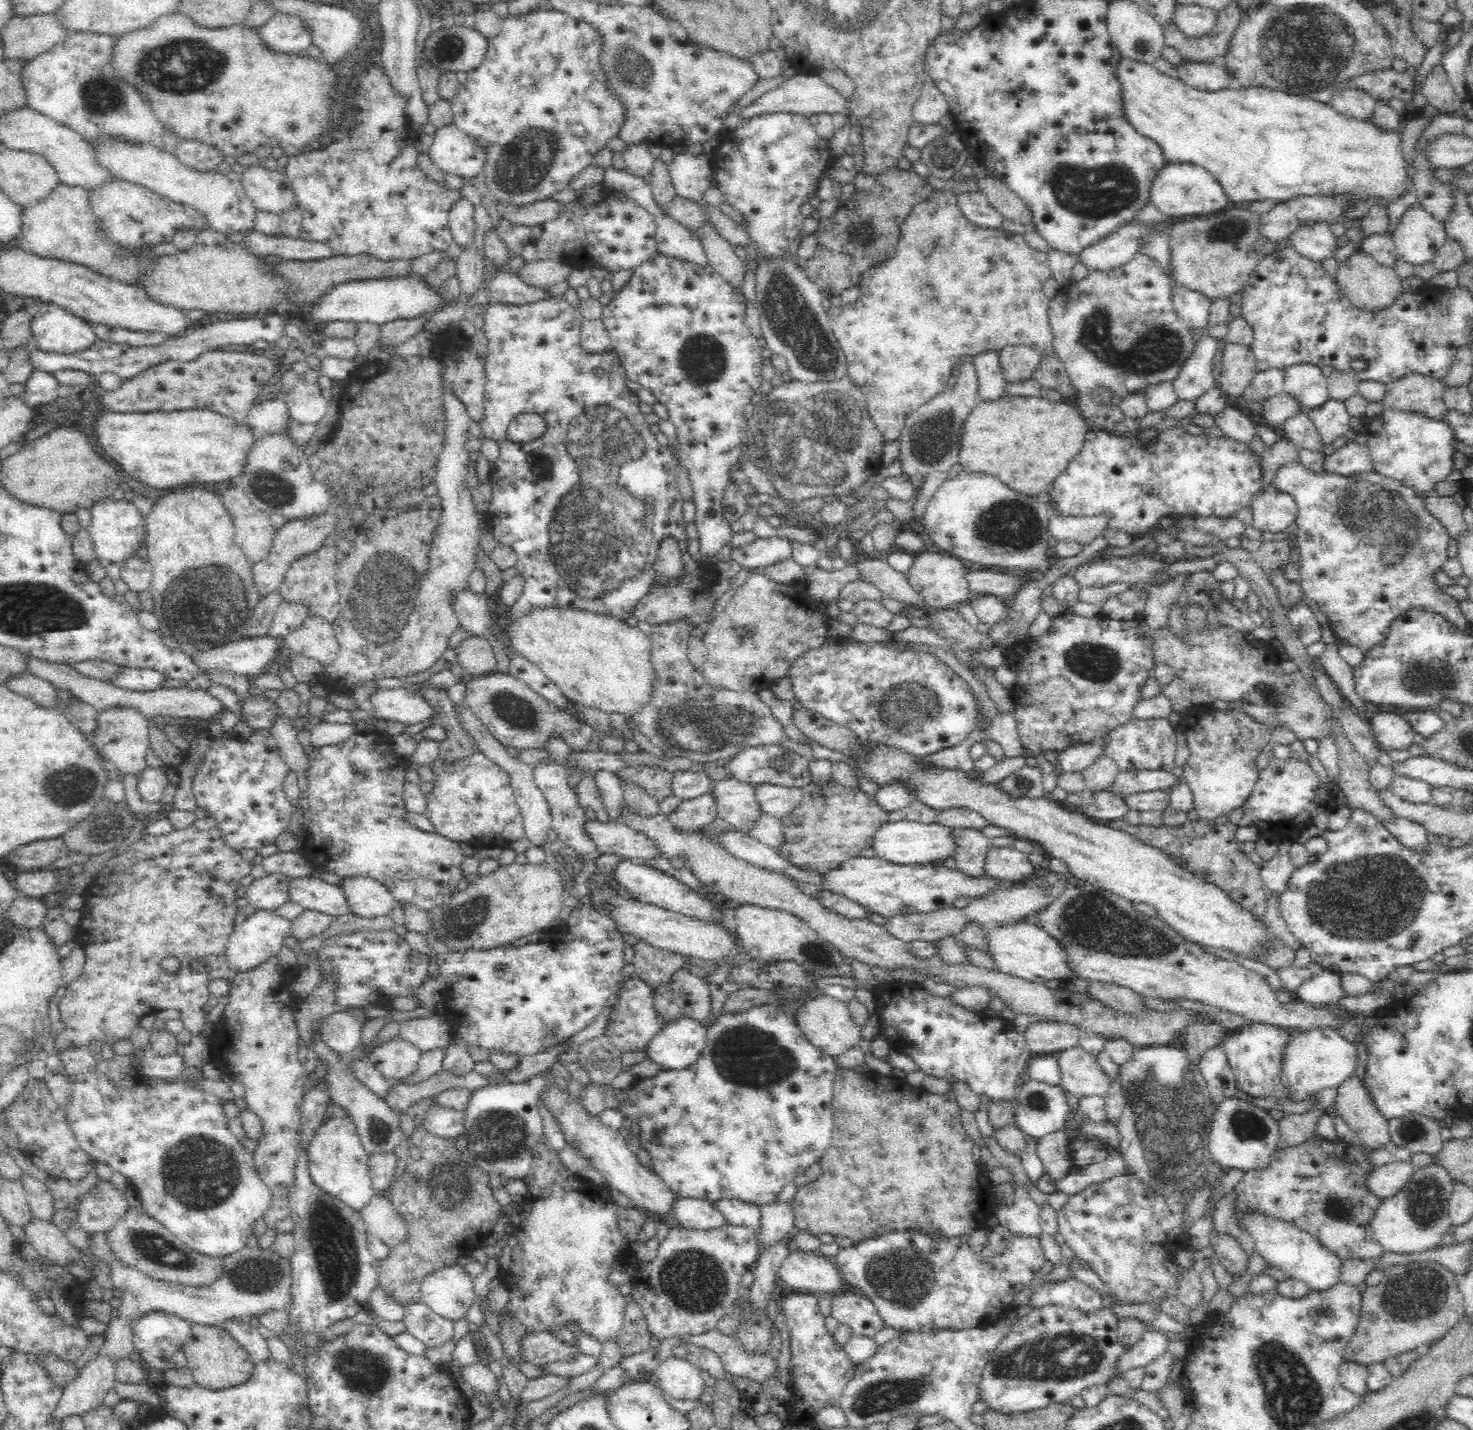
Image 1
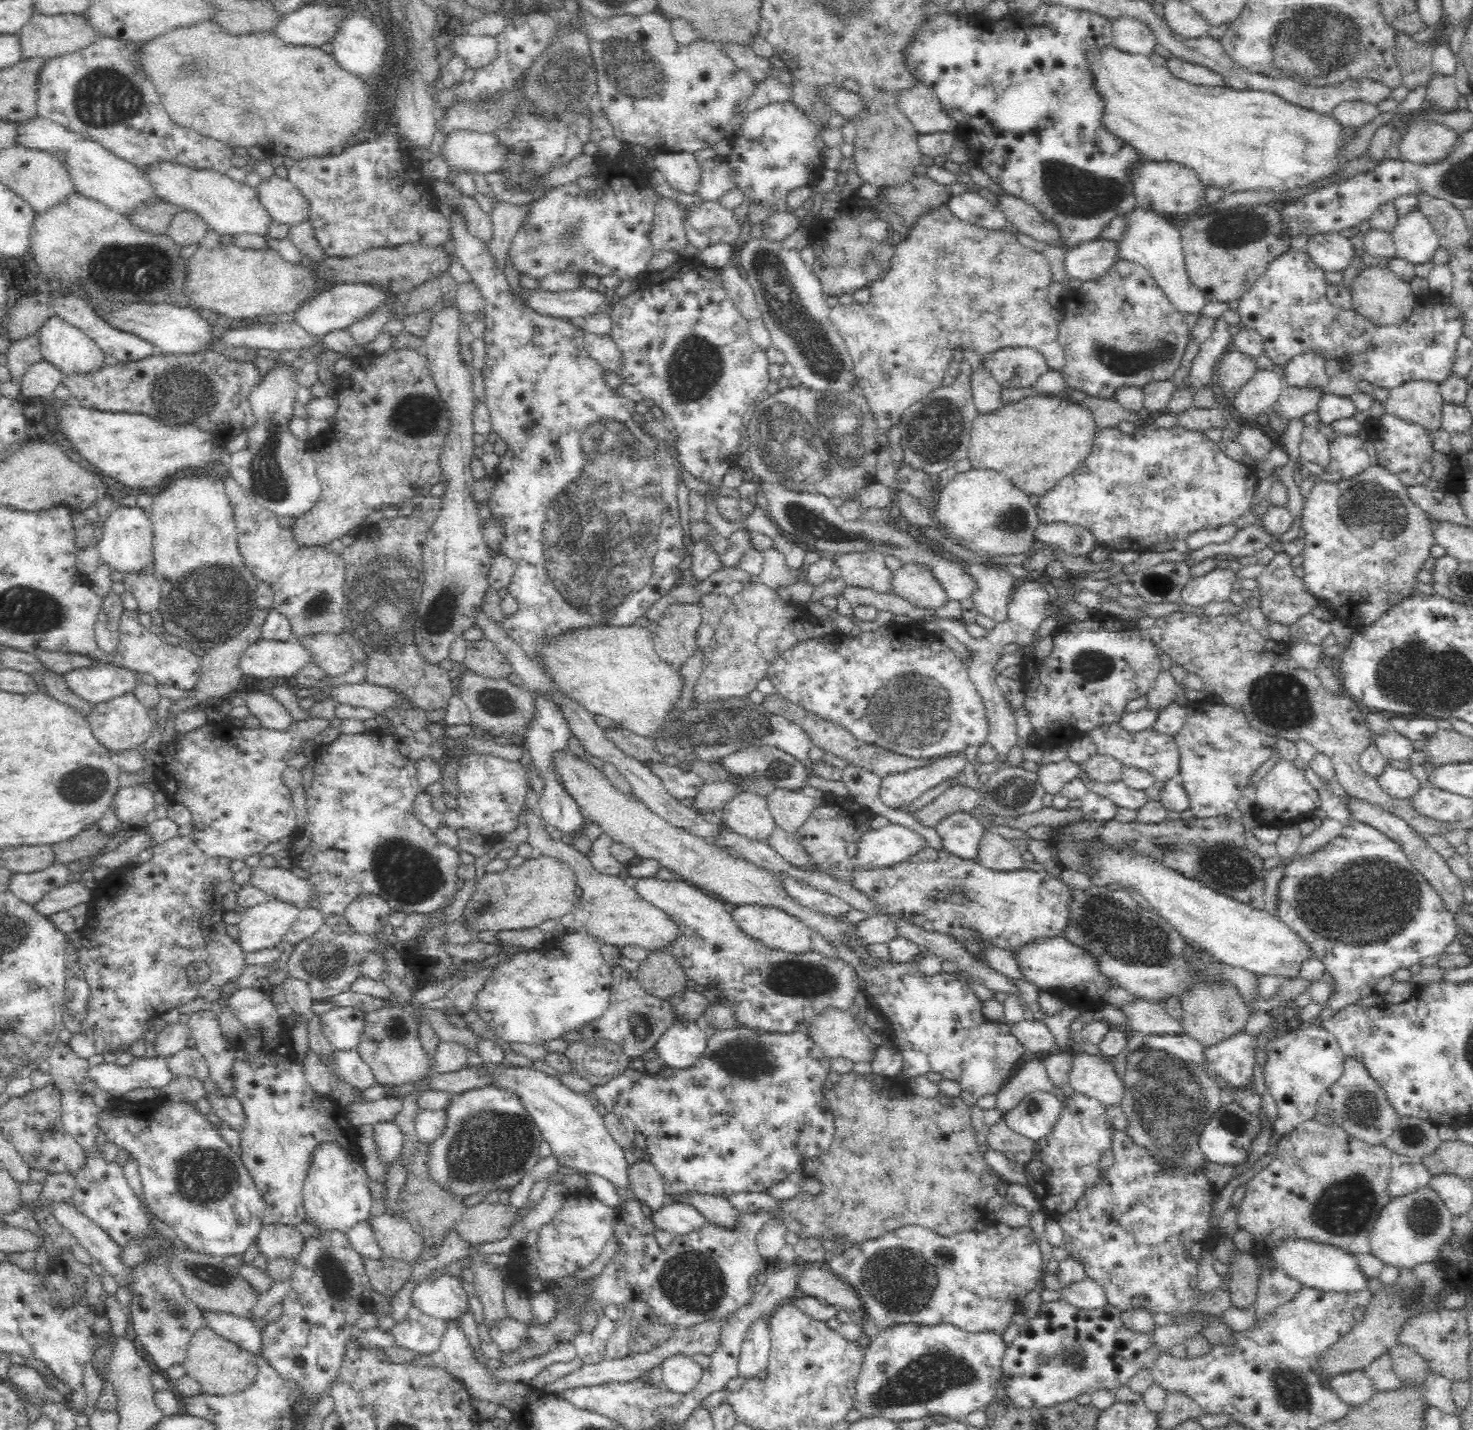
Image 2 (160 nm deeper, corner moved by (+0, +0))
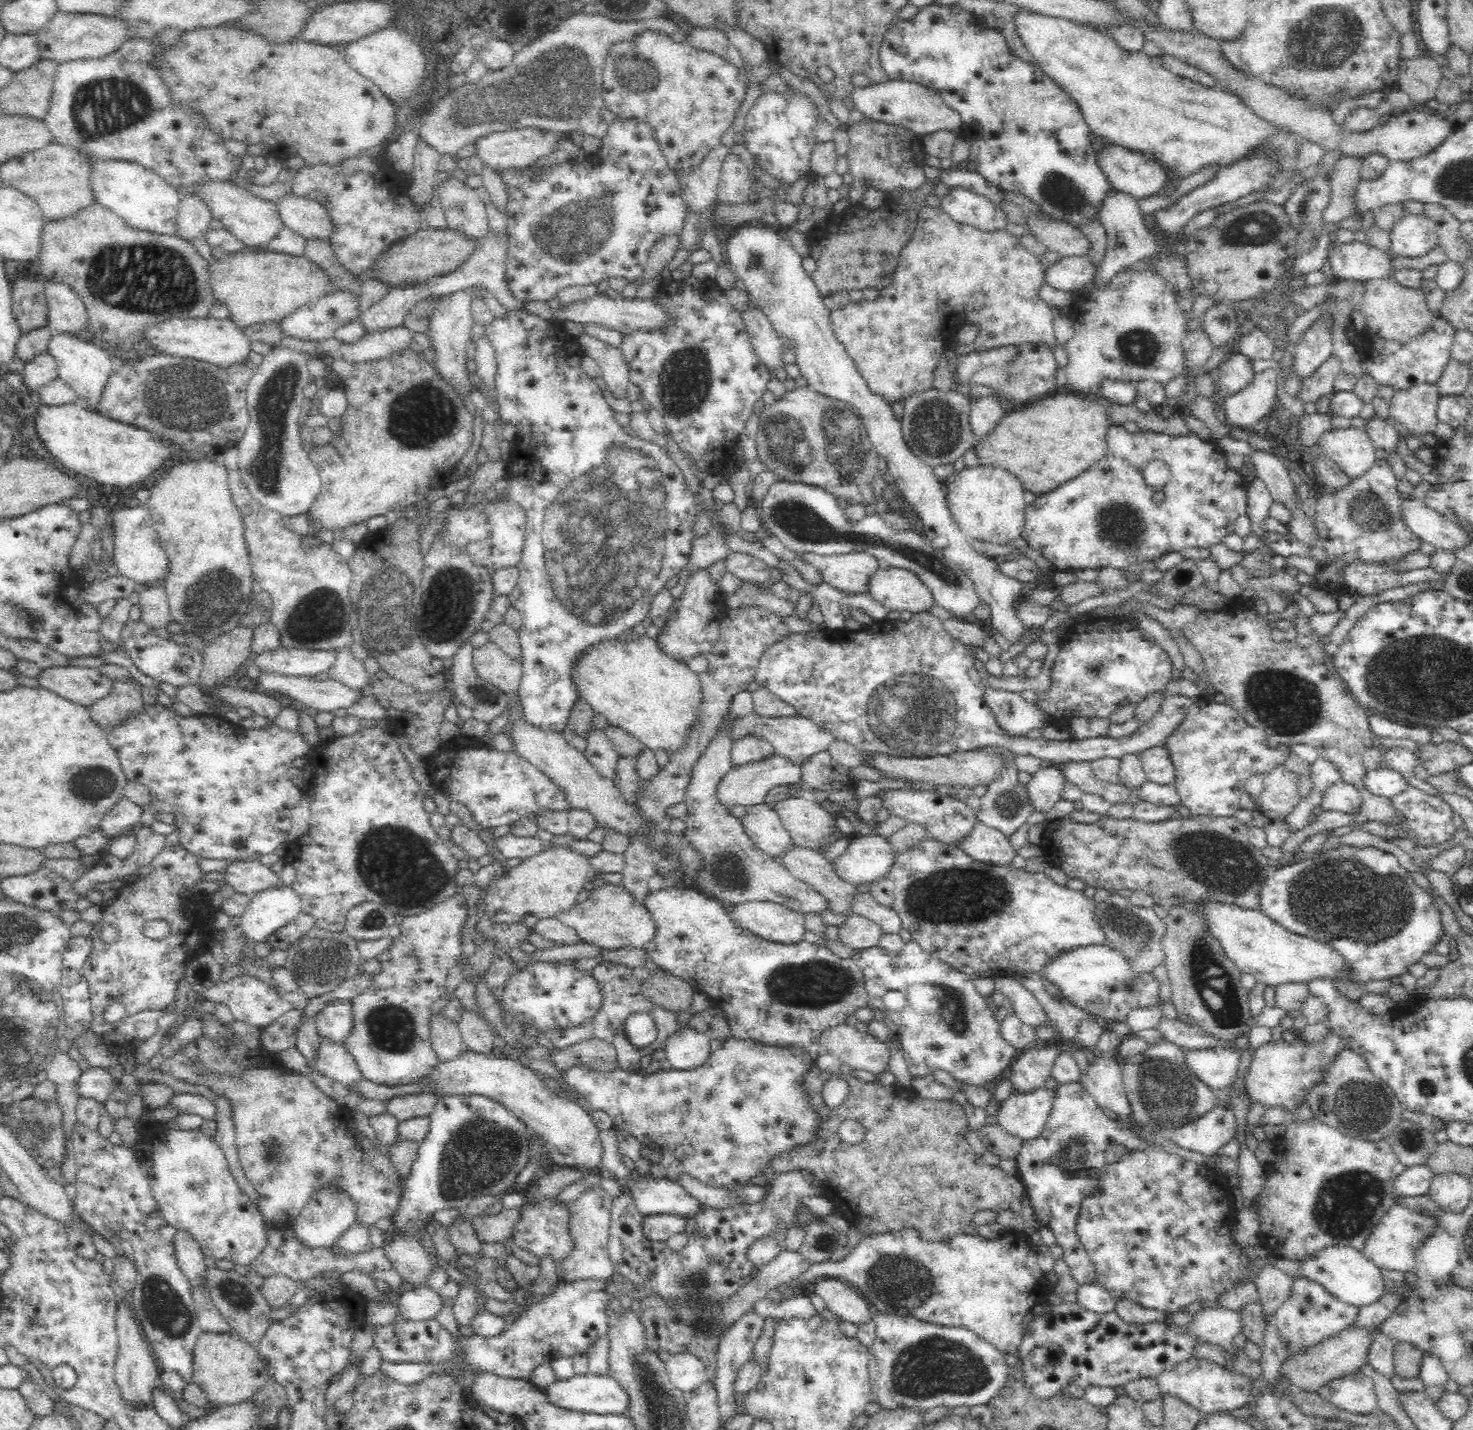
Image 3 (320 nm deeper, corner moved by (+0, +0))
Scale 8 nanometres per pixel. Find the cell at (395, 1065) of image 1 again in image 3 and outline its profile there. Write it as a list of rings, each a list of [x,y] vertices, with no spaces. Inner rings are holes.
[[[456,893],[455,895],[449,896],[444,900],[444,902],[437,904],[437,906],[430,908],[430,910],[427,910],[426,912],[422,912],[422,914],[404,917],[401,924],[402,934],[400,934],[398,938],[395,938],[392,946],[388,947],[384,952],[377,956],[378,961],[381,963],[382,970],[380,970],[379,974],[372,975],[373,983],[368,990],[358,994],[352,1001],[350,1001],[353,1009],[354,1028],[352,1028],[352,1034],[348,1036],[348,1040],[344,1042],[348,1051],[354,1055],[354,1059],[356,1060],[365,1080],[376,1084],[398,1086],[420,1081],[421,1079],[426,1078],[427,1075],[434,1073],[434,1070],[437,1070],[439,1061],[435,1050],[431,1047],[431,1038],[429,1035],[429,1020],[432,1016],[430,1006],[446,994],[445,987],[448,974],[450,974],[450,970],[458,964],[458,960],[463,957],[461,950],[461,931],[465,925],[466,916],[468,916],[468,905],[466,905],[463,895]]]

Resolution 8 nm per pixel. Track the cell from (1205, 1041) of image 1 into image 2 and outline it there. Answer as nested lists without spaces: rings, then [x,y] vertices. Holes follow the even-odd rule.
[[[1214,984],[1214,987],[1196,985],[1197,988],[1194,991],[1187,993],[1180,999],[1184,1014],[1179,1023],[1184,1033],[1199,1042],[1200,1045],[1210,1047],[1238,1034],[1238,1031],[1244,1029],[1246,1020],[1250,1016],[1250,1013],[1248,1013],[1250,1008],[1248,1008],[1248,1005],[1244,1005],[1240,995],[1236,995],[1236,991],[1232,987],[1228,988],[1227,985],[1222,988],[1223,984]]]

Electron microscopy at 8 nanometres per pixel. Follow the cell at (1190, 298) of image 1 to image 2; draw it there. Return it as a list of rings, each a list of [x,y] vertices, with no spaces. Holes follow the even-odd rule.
[[[1140,207],[1125,215],[1129,218],[1120,240],[1119,260],[1130,260],[1150,269],[1157,285],[1168,297],[1172,306],[1184,316],[1200,316],[1206,306],[1205,294],[1190,282],[1185,267],[1184,254],[1180,242],[1179,229],[1168,223],[1160,214]]]

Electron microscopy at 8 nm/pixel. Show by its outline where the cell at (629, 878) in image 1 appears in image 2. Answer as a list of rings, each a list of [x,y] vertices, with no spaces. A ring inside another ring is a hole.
[[[646,876],[629,883],[644,900],[668,913],[681,926],[685,938],[662,950],[677,958],[690,983],[720,991],[735,1008],[736,1024],[766,1031],[800,1029],[807,1033],[809,1022],[822,1010],[830,1006],[849,1010],[854,1004],[859,992],[858,977],[848,962],[830,960],[820,952],[784,955],[772,951],[744,934],[724,903],[686,881]]]

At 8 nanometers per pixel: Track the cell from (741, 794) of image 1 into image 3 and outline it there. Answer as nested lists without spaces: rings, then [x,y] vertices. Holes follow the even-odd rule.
[[[764,801],[748,805],[746,814],[738,819],[749,839],[766,854],[781,856],[782,852],[791,847],[790,835],[777,812]]]

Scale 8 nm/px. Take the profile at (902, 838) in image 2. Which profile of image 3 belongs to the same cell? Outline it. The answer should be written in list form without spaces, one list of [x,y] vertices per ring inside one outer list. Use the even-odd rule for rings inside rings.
[[[858,835],[849,839],[847,850],[834,860],[834,870],[852,884],[867,884],[892,868],[897,853],[890,837]]]

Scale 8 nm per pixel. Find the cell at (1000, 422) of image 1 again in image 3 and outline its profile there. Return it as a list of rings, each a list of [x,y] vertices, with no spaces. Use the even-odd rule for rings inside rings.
[[[1064,390],[1033,401],[1034,404],[1026,403],[1028,408],[1022,408],[1024,405],[1022,404],[1006,411],[1005,414],[1008,416],[1002,416],[1002,420],[978,441],[974,450],[976,450],[976,456],[978,456],[981,466],[994,464],[998,468],[1008,470],[1010,474],[1014,474],[1020,480],[1024,491],[1028,490],[1038,496],[1054,490],[1058,484],[1062,484],[1066,480],[1072,480],[1090,468],[1096,460],[1100,460],[1106,454],[1105,434],[1110,424],[1108,424],[1105,410],[1096,404],[1093,396]]]

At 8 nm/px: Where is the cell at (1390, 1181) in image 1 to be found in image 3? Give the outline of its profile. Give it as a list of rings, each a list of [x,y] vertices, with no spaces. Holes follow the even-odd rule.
[[[1425,1164],[1406,1167],[1402,1174],[1393,1179],[1395,1193],[1398,1197],[1416,1197],[1429,1192],[1429,1186],[1434,1178],[1433,1170]]]

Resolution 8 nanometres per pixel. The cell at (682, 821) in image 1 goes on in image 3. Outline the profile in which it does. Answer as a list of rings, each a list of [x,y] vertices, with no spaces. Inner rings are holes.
[[[775,754],[768,760],[733,766],[716,785],[715,798],[722,806],[726,807],[736,806],[736,804],[740,804],[740,806],[758,804],[764,801],[764,797],[772,788],[780,785],[794,786],[797,783],[802,783],[800,767],[791,760]]]

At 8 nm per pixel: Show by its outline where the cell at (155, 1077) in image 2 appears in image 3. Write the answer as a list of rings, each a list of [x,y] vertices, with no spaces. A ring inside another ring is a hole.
[[[84,1065],[82,1077],[78,1082],[78,1095],[80,1098],[94,1098],[99,1103],[105,1103],[110,1094],[114,1094],[121,1087],[121,1080],[114,1078],[108,1069]]]

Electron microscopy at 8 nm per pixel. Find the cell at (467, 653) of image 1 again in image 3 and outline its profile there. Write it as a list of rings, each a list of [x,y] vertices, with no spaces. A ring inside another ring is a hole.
[[[494,641],[472,649],[472,664],[476,674],[487,684],[498,685],[506,692],[518,692],[521,662],[508,656]]]

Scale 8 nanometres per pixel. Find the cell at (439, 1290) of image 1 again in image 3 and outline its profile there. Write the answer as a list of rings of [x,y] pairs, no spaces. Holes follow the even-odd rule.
[[[418,1286],[402,1293],[395,1304],[397,1312],[410,1320],[430,1320],[442,1310],[444,1297],[436,1289]]]

